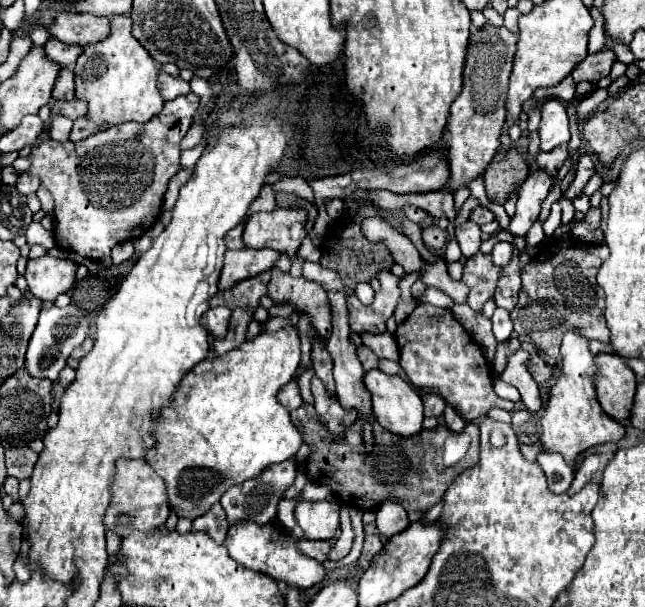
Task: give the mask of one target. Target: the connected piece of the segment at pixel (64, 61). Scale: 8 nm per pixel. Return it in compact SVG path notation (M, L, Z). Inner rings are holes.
M50 37L44 43L44 55L62 67L74 67L80 53L82 53L80 45L66 45L54 37Z

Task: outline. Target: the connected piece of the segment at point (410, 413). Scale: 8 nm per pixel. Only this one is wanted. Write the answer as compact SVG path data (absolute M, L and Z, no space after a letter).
M372 369L364 377L364 385L372 395L372 411L384 429L396 435L404 435L404 437L410 437L422 431L424 403L422 403L422 397L416 393L416 389L406 379L386 375L380 369Z

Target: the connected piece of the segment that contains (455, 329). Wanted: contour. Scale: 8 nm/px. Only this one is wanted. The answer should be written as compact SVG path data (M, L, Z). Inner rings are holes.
M420 303L396 329L400 365L414 387L432 387L454 405L466 421L486 417L490 407L514 409L512 401L500 399L492 387L492 371L482 347L466 333L450 309ZM486 383L486 385L482 385Z

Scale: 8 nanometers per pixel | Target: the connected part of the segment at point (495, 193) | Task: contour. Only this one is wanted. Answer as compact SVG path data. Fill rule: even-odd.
M510 149L506 155L498 151L498 155L492 159L492 165L488 165L484 173L484 185L490 201L502 205L506 201L506 195L526 177L528 177L526 159L516 149Z

